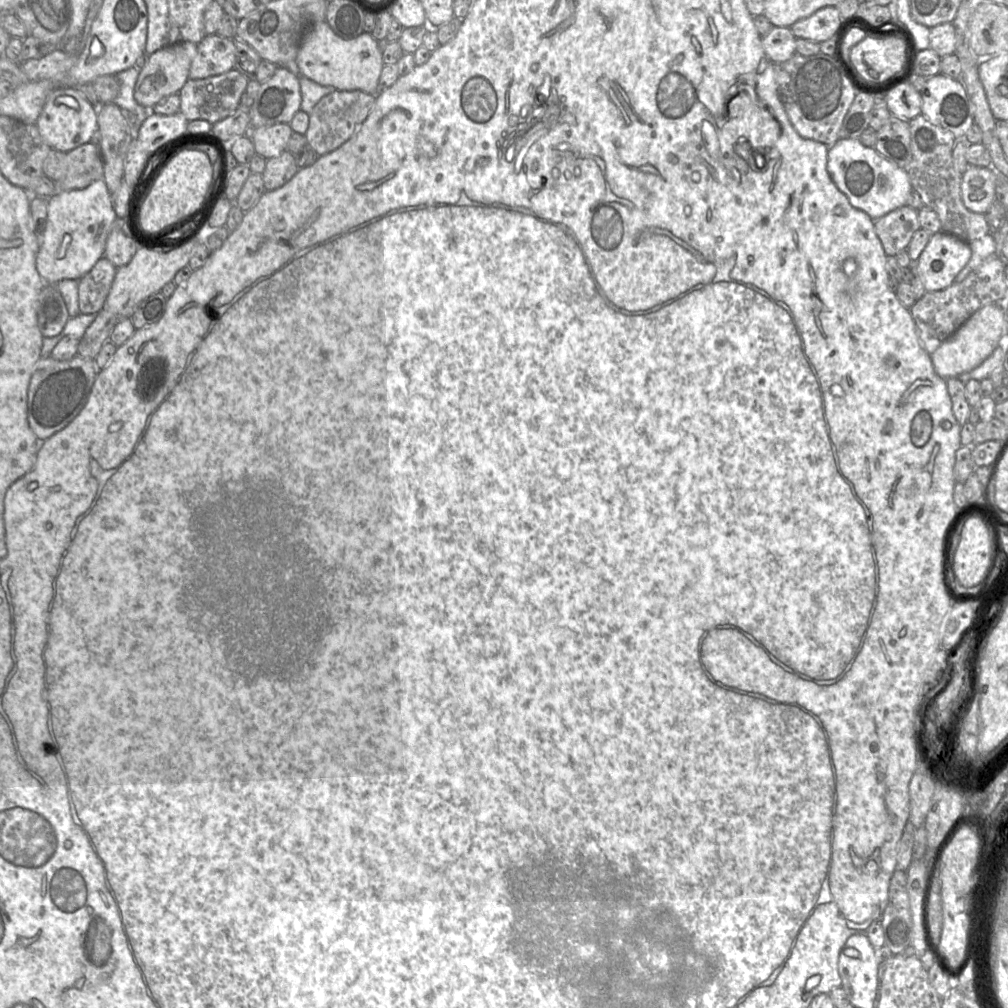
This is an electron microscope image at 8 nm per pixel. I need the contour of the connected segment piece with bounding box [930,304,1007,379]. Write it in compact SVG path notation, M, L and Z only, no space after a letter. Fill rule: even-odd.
M1003 304L981 307L930 355L935 372L943 379L948 379L972 371L993 353L1006 333L1007 321Z

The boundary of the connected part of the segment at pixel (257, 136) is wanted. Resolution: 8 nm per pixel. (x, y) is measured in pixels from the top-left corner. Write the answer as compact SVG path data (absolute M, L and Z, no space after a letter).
M279 123L251 128L249 137L253 142L256 154L268 160L286 151L292 133L293 130L289 124Z

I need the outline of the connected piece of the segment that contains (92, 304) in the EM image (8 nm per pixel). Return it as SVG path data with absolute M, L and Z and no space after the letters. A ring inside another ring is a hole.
M102 257L78 280L80 313L98 314L104 308L116 271L117 268L107 258Z

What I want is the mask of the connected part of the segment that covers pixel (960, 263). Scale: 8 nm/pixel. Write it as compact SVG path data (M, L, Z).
M944 232L932 234L918 258L918 268L926 292L952 285L972 256L970 242Z

